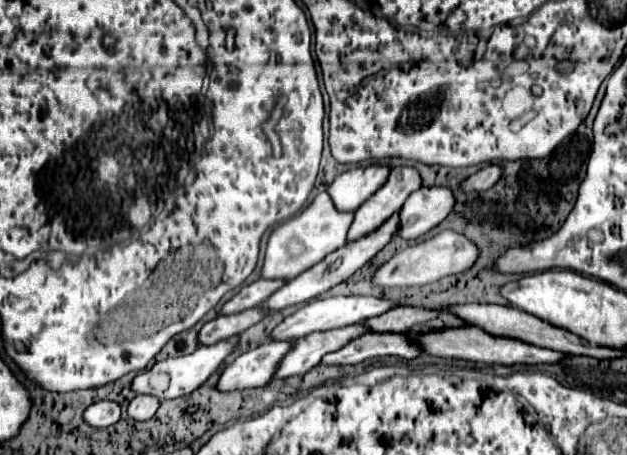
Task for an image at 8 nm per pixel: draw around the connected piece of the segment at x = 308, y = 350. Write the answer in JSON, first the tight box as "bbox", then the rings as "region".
{"bbox":[273,323,367,379],"region":[[[357,323],[357,325],[341,327],[337,331],[325,331],[325,333],[307,335],[307,339],[297,339],[293,343],[293,349],[279,361],[273,379],[289,379],[295,375],[305,375],[307,371],[319,365],[323,355],[331,351],[339,351],[351,339],[363,333],[367,333],[367,329]]]}

